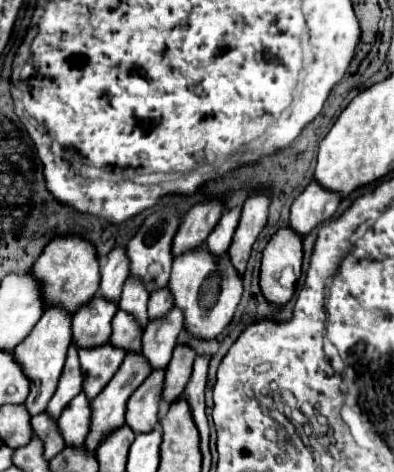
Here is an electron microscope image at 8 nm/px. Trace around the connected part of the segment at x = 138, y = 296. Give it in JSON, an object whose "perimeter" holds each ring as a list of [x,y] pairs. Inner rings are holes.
{"perimeter":[[[128,276],[128,280],[124,282],[122,296],[120,296],[120,308],[126,310],[126,312],[132,312],[132,314],[142,322],[142,326],[146,326],[146,322],[148,322],[146,302],[148,302],[146,284],[142,286],[140,278]]]}

